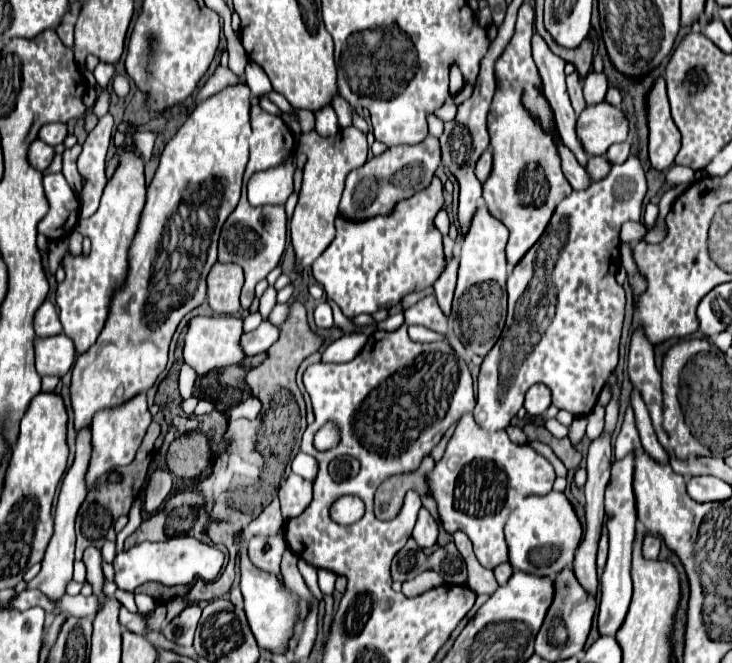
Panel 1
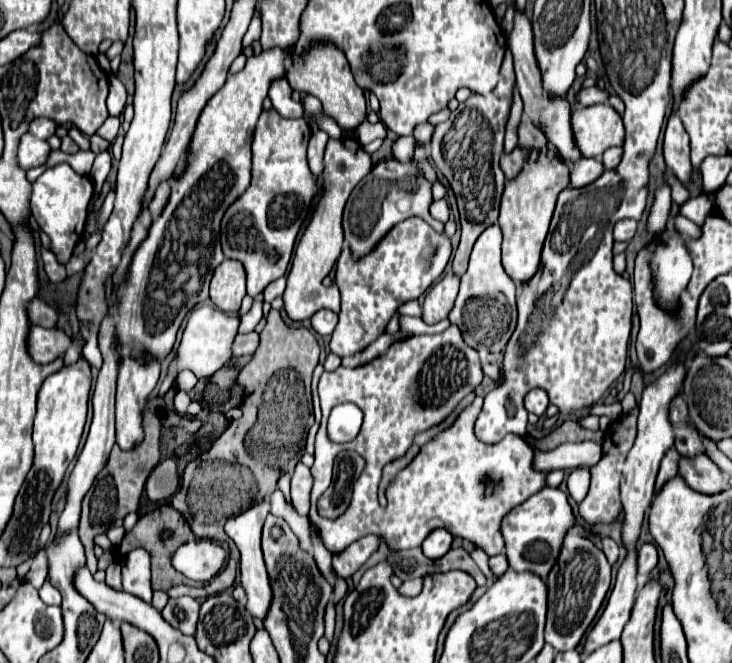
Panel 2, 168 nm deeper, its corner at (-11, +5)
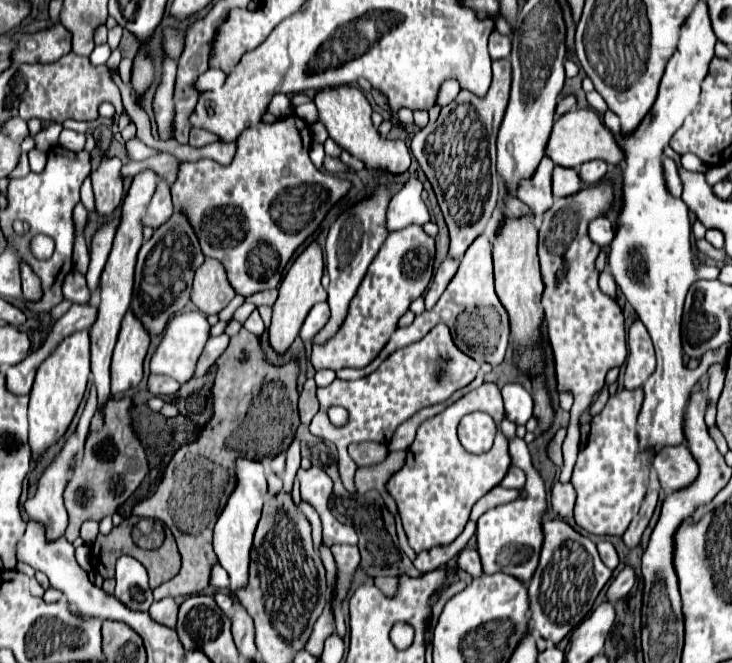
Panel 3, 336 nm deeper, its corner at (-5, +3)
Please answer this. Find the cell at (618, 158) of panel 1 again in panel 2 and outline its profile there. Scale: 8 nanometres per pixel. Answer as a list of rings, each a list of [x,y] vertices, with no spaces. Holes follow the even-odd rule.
[[[611,147],[611,149],[607,149],[605,153],[603,153],[603,157],[601,157],[601,163],[603,163],[603,167],[609,171],[609,169],[615,169],[615,165],[619,165],[619,161],[621,161],[621,155],[623,155],[623,149],[621,147]]]

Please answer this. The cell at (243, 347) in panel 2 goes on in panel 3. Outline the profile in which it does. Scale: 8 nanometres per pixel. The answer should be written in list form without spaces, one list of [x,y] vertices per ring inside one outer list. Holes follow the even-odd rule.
[[[219,335],[219,337],[211,337],[205,345],[205,351],[203,355],[199,357],[199,363],[197,363],[197,371],[195,371],[195,377],[203,377],[207,373],[207,369],[211,365],[215,365],[215,359],[223,355],[225,347],[229,347],[229,335]]]

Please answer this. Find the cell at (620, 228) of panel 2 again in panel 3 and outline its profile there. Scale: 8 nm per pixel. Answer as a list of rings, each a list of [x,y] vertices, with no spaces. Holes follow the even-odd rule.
[[[597,217],[595,221],[591,221],[591,225],[589,225],[589,237],[597,245],[607,247],[613,241],[613,235],[615,235],[615,229],[613,229],[613,225],[611,225],[611,221],[607,217]]]

